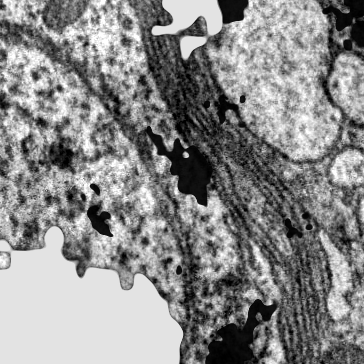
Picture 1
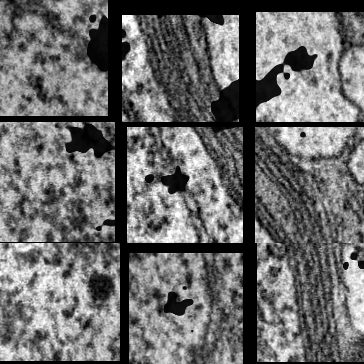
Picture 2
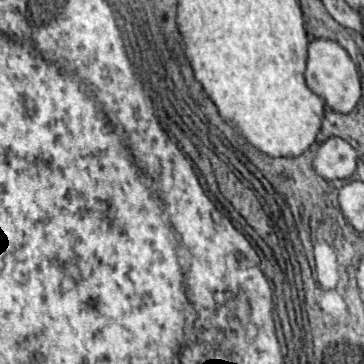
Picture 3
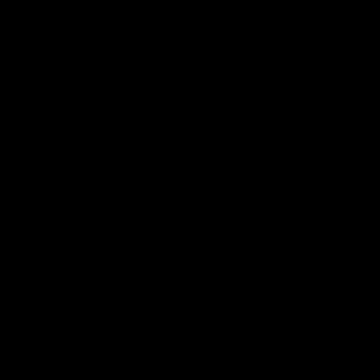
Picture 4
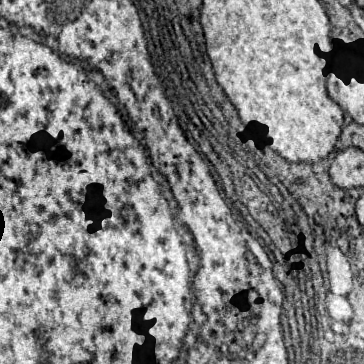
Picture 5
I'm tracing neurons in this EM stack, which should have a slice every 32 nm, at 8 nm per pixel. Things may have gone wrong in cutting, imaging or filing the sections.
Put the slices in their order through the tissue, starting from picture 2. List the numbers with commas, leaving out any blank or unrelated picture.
2, 3, 5, 1

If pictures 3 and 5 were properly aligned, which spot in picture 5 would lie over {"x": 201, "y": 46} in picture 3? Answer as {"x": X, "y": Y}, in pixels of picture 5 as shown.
{"x": 225, "y": 48}

